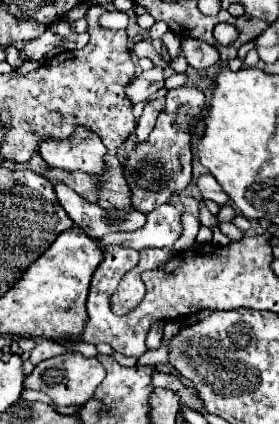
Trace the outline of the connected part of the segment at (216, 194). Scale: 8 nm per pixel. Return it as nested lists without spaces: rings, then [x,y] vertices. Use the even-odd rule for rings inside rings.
[[[200,175],[198,179],[194,179],[194,185],[198,187],[200,191],[200,197],[202,199],[208,199],[208,201],[214,201],[218,205],[224,205],[228,201],[228,195],[222,191],[222,187],[212,179],[212,175]]]

